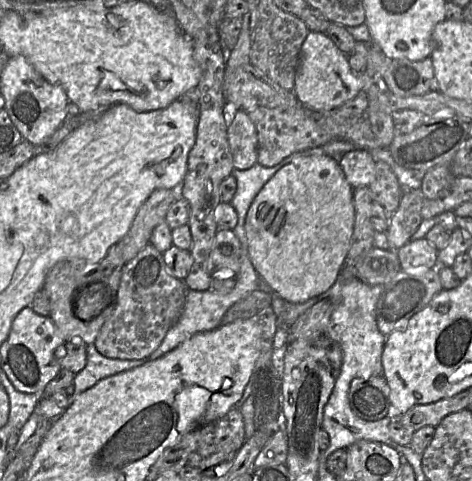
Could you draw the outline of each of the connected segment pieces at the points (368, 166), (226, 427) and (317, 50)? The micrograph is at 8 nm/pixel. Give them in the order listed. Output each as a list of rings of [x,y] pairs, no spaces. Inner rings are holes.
[[[349,151],[338,163],[353,189],[368,187],[375,178],[376,162],[369,151]]]
[[[233,407],[215,423],[215,452],[237,452],[245,440],[242,414]]]
[[[309,31],[299,53],[293,90],[299,102],[311,112],[329,111],[354,98],[362,89],[362,76],[351,70],[348,56],[325,33]]]

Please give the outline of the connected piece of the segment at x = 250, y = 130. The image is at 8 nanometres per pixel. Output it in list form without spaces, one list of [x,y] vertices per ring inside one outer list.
[[[236,110],[232,113],[227,129],[227,142],[233,168],[246,170],[257,163],[257,133],[245,111]]]

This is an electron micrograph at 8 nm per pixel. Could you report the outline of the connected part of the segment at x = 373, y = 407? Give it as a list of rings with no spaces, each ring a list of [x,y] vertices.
[[[383,374],[368,379],[354,378],[348,393],[350,407],[355,415],[364,420],[380,420],[388,415],[389,392]]]

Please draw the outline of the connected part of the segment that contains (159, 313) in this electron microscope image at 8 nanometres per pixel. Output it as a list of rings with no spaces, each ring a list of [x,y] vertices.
[[[148,244],[124,265],[116,306],[94,342],[98,352],[120,360],[139,360],[149,356],[179,319],[187,290],[183,280],[172,277],[167,271],[163,254]]]

